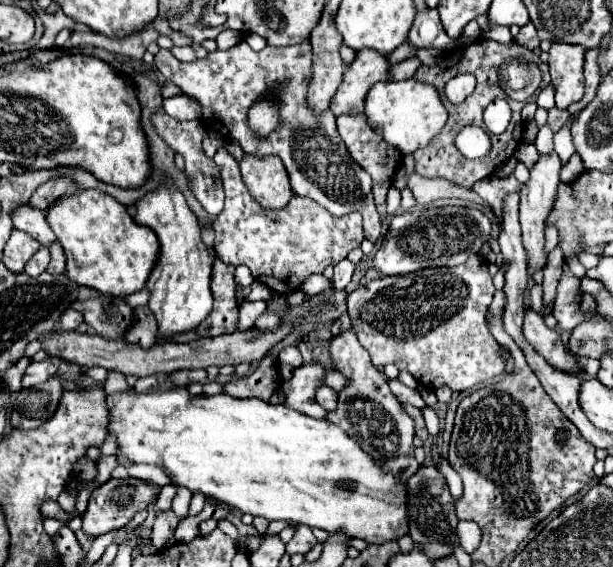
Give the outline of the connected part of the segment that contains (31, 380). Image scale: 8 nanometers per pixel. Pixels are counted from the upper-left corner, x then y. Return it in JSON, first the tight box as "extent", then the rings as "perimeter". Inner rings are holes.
{"extent":[23,357,59,387],"perimeter":[[[47,357],[45,361],[31,361],[31,365],[27,367],[25,375],[23,375],[23,387],[35,387],[43,381],[47,381],[51,375],[57,373],[59,369],[59,359]]]}

